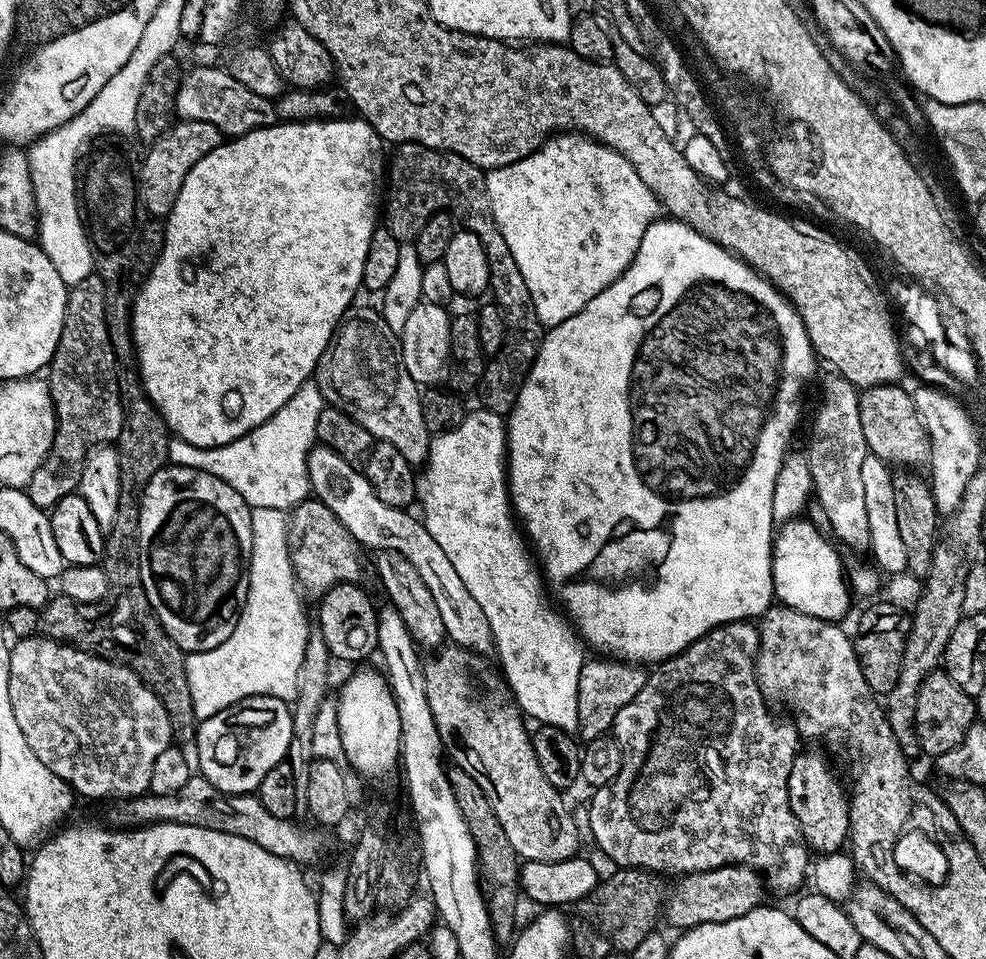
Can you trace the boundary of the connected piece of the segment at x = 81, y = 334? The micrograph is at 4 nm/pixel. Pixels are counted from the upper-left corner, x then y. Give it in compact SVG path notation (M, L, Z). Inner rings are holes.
M93 274L69 287L62 334L58 338L56 353L52 355L52 363L46 369L48 389L56 406L56 441L28 483L26 491L34 506L50 510L62 498L73 495L82 482L82 466L86 466L86 458L94 445L108 446L119 441L124 425L120 374L116 351L110 342L110 330L106 330L106 290L102 278Z

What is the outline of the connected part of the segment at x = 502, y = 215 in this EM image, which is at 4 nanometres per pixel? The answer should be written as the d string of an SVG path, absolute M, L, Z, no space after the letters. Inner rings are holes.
M560 134L555 137L555 140L549 138L534 154L505 168L493 168L487 173L487 177L490 206L494 210L494 218L502 230L502 238L506 238L506 246L510 246L510 254L514 254L514 262L518 262L518 270L522 270L522 278L526 278L526 286L532 291L534 298L534 310L538 314L540 323L545 326L566 322L566 318L578 314L582 306L590 302L590 298L602 294L606 286L613 284L634 262L646 230L656 223L662 212L656 195L646 186L646 182L642 182L642 178L638 178L638 170L634 170L634 166L630 166L630 162L626 162L622 154L618 154L605 144L590 142L589 137L583 134Z

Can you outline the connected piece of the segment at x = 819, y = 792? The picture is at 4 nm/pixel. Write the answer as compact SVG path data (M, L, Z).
M801 751L794 758L788 779L790 810L798 822L804 843L813 853L839 852L850 836L848 818L849 793L840 785L840 780L828 769L828 760L820 752Z

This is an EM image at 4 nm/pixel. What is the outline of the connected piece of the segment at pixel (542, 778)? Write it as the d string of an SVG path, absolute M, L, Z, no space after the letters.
M444 646L435 654L423 661L424 678L426 680L426 702L430 702L430 714L434 714L434 722L438 726L438 734L444 743L444 751L450 757L451 763L457 768L466 770L466 774L470 774L470 778L474 778L474 782L478 782L478 786L482 786L482 794L486 794L486 798L490 798L490 806L494 806L494 814L498 814L498 822L502 822L502 830L506 830L506 838L510 838L510 846L514 846L516 855L521 861L542 862L543 864L553 864L559 860L573 859L576 852L576 820L568 813L568 808L564 805L561 793L554 787L550 786L550 782L546 782L546 774L542 774L542 766L538 766L538 758L534 754L534 746L532 745L532 737L530 735L529 725L526 723L525 717L516 706L516 701L509 692L507 683L499 671L485 658L481 653L474 652L470 648L462 648L459 646Z

